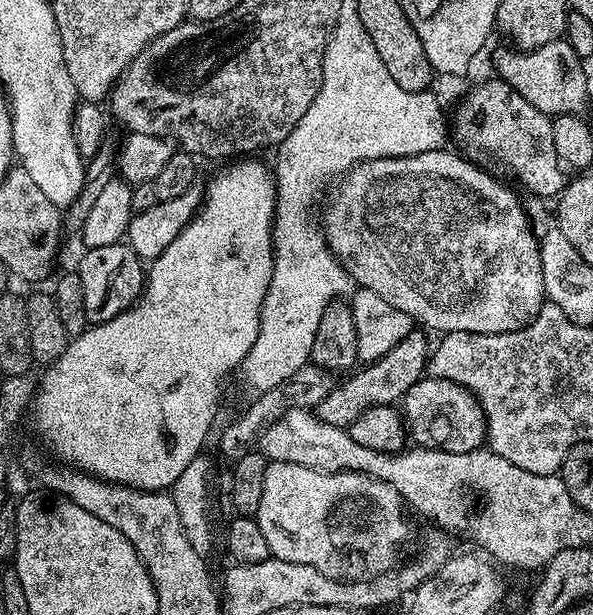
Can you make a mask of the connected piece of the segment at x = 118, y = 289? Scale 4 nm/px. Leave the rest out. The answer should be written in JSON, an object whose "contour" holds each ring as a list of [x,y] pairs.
{"contour":[[[123,241],[85,249],[80,259],[78,273],[82,280],[82,296],[86,296],[86,316],[89,323],[114,320],[114,316],[136,305],[143,295],[146,285],[145,263]]]}

